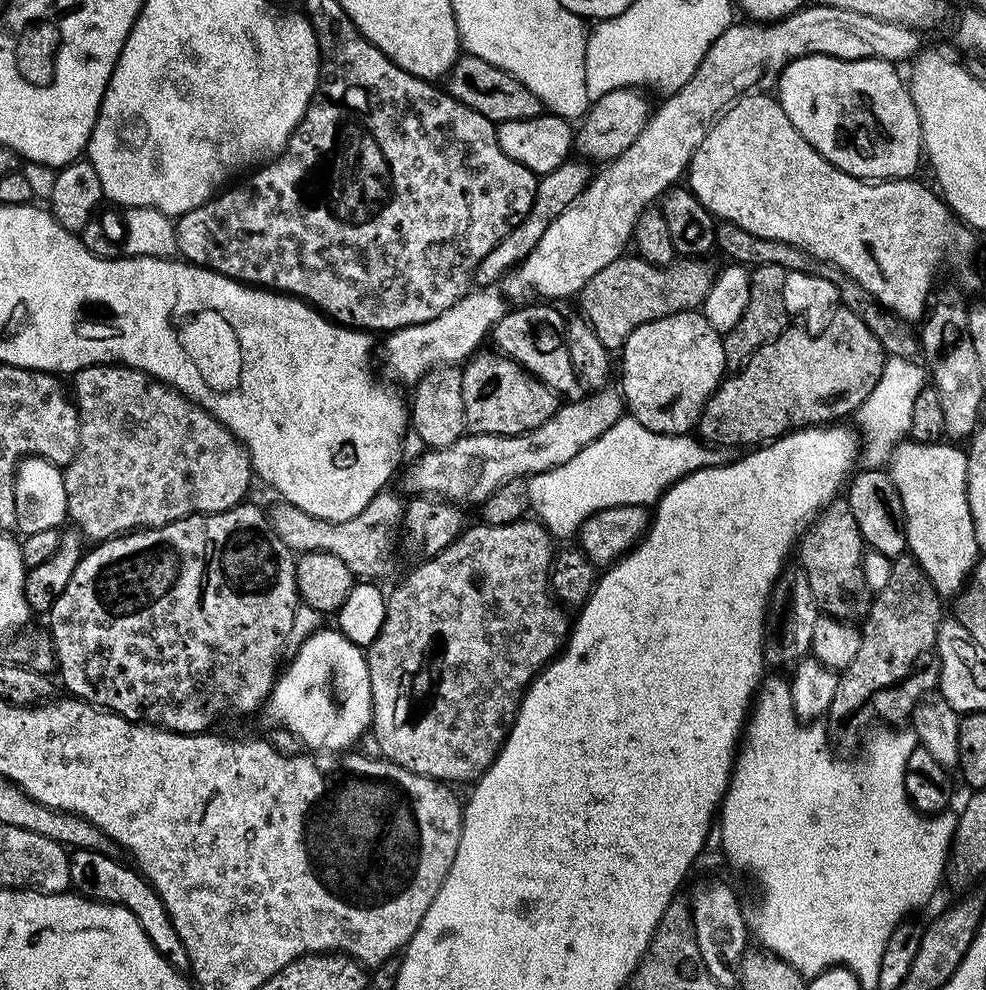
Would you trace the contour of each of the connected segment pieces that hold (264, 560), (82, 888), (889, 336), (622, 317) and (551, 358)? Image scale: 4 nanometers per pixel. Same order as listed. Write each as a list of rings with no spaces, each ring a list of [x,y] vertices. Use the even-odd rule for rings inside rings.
[[[241,502],[236,507],[226,510],[225,512],[210,512],[198,516],[187,516],[181,520],[175,520],[169,524],[163,524],[157,528],[151,526],[141,526],[133,531],[125,532],[122,536],[115,536],[109,540],[101,540],[95,546],[89,547],[81,556],[78,566],[74,566],[74,574],[70,574],[70,582],[66,582],[66,590],[62,590],[62,594],[58,594],[58,602],[54,602],[54,606],[46,613],[47,631],[52,637],[52,651],[56,653],[55,667],[60,668],[60,680],[64,683],[64,688],[69,697],[77,700],[86,700],[89,704],[93,704],[95,708],[103,708],[105,712],[116,712],[122,718],[134,720],[142,724],[152,724],[155,728],[165,728],[171,732],[190,732],[193,734],[204,734],[209,731],[211,724],[216,724],[219,720],[232,720],[235,716],[248,716],[251,712],[256,712],[265,707],[268,697],[272,694],[272,688],[278,679],[278,669],[280,664],[280,651],[283,653],[286,648],[286,641],[290,630],[294,626],[294,610],[298,605],[298,593],[296,591],[296,561],[291,548],[286,546],[286,542],[282,542],[282,538],[278,538],[278,534],[274,534],[272,529],[272,521],[260,508],[255,508],[249,502]]]
[[[85,848],[75,849],[68,857],[71,887],[88,900],[97,900],[100,904],[117,904],[130,910],[130,914],[134,914],[134,918],[138,918],[138,922],[142,926],[146,938],[150,938],[154,950],[158,950],[158,954],[162,954],[162,958],[166,958],[166,962],[170,962],[170,966],[181,970],[187,969],[188,955],[170,922],[164,903],[160,901],[160,895],[152,889],[152,885],[143,876],[138,874],[135,867],[129,866],[127,863],[125,863],[126,865],[119,864],[118,861],[111,860],[112,858],[106,852],[91,852]]]
[[[727,222],[717,223],[716,248],[724,251],[729,256],[728,260],[737,265],[751,266],[752,268],[782,266],[788,273],[801,272],[802,274],[814,274],[818,278],[826,278],[826,282],[830,282],[836,287],[839,303],[843,307],[849,308],[854,314],[858,314],[858,318],[862,318],[866,322],[866,326],[870,326],[870,330],[874,330],[874,336],[882,342],[888,356],[915,359],[919,355],[919,337],[913,325],[909,321],[895,316],[888,308],[883,308],[866,289],[858,286],[858,282],[854,278],[850,278],[850,274],[843,272],[837,264],[831,264],[829,260],[820,260],[817,256],[812,256],[806,250],[802,250],[790,242],[778,242],[774,238],[755,236],[742,230],[742,226]]]
[[[636,254],[619,256],[586,282],[578,294],[579,311],[598,334],[602,346],[609,350],[623,349],[625,338],[638,326],[679,312],[691,312],[703,305],[718,273],[708,262],[704,258],[680,258],[661,266],[641,260]]]
[[[536,302],[540,304],[528,304],[525,308],[516,308],[505,311],[501,320],[495,324],[490,333],[490,344],[501,356],[508,356],[514,362],[518,362],[527,369],[532,376],[537,376],[547,388],[559,394],[565,401],[578,400],[582,395],[582,385],[572,371],[572,362],[568,353],[568,341],[566,339],[566,316],[560,313],[559,307],[548,302]]]

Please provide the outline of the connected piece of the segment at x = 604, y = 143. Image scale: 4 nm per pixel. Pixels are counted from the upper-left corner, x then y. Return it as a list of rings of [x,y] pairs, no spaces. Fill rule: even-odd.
[[[619,88],[610,90],[610,94],[595,97],[575,129],[575,151],[585,161],[607,162],[618,159],[622,153],[630,150],[630,146],[634,146],[634,138],[642,134],[650,115],[648,100],[643,95],[647,96],[640,88]]]

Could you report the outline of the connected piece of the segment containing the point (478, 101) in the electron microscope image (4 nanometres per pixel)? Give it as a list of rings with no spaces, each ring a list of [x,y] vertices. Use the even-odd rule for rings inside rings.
[[[461,54],[456,57],[456,63],[446,77],[446,90],[455,100],[470,106],[470,110],[478,110],[478,114],[496,124],[534,118],[545,111],[544,104],[530,86],[522,86],[518,78],[498,66],[490,66],[490,62],[482,62],[477,56]]]

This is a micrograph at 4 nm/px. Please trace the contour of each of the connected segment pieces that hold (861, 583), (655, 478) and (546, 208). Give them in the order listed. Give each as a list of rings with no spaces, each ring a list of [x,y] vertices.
[[[837,498],[823,508],[815,520],[804,530],[798,541],[798,568],[804,572],[813,590],[819,611],[825,616],[833,616],[849,622],[863,621],[872,609],[874,593],[868,588],[863,573],[866,545],[862,530],[850,510],[847,499]]]
[[[621,418],[618,422],[614,422],[614,426],[610,426],[610,430],[606,430],[606,434],[602,434],[602,438],[578,450],[578,454],[574,454],[570,462],[562,462],[562,466],[554,466],[528,480],[531,511],[535,519],[539,520],[553,537],[575,537],[586,522],[586,518],[590,518],[595,512],[623,504],[655,505],[683,476],[689,476],[691,472],[697,472],[700,468],[725,463],[726,456],[720,452],[723,451],[719,447],[709,447],[695,435],[667,436],[661,432],[646,430],[646,426],[642,426],[642,422],[637,420]]]
[[[569,158],[560,168],[555,168],[553,172],[545,172],[537,179],[536,197],[532,203],[532,209],[526,213],[522,222],[518,222],[518,226],[509,230],[506,238],[502,238],[502,242],[498,242],[498,246],[494,246],[494,250],[490,250],[490,254],[486,254],[486,258],[482,258],[475,279],[475,283],[480,288],[499,285],[501,283],[499,280],[508,271],[509,275],[513,269],[523,264],[525,258],[534,250],[534,246],[538,246],[538,242],[542,242],[542,234],[546,234],[550,222],[554,222],[554,218],[558,218],[558,214],[565,212],[583,194],[584,187],[588,185],[588,181],[594,175],[593,169],[590,170],[587,167],[591,168],[583,159]]]

